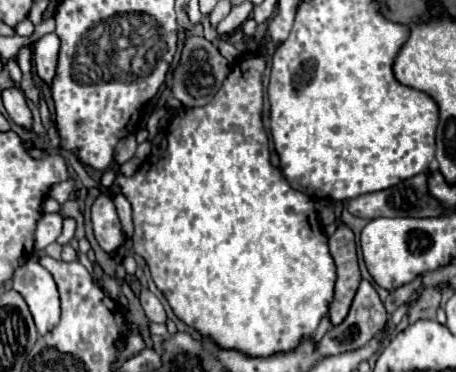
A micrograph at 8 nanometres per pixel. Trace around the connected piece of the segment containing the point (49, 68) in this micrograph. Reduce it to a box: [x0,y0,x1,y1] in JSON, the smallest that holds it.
[33,34,59,86]

